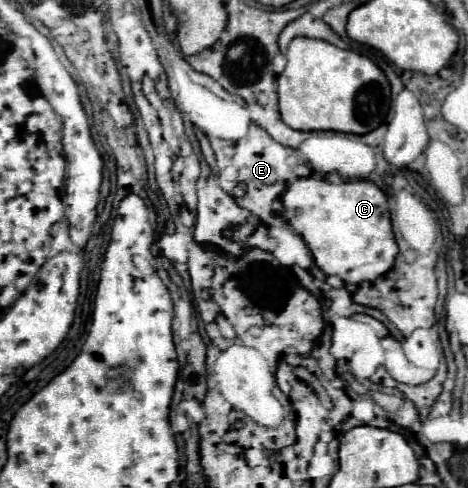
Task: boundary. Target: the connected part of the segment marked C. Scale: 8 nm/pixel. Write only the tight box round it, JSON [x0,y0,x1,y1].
[283,178,399,284]

